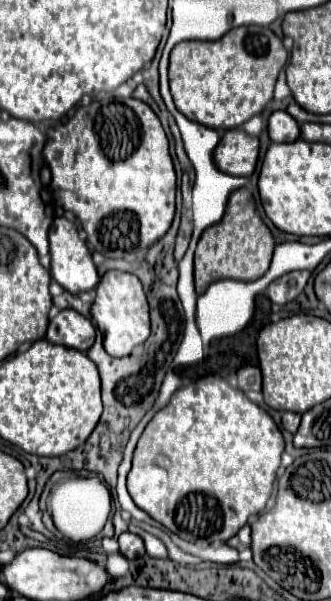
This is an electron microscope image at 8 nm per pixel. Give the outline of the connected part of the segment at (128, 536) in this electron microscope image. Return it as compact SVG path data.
M122 533L118 537L118 543L120 543L120 553L126 557L126 559L136 559L136 557L142 557L144 555L144 543L138 535L134 533Z

